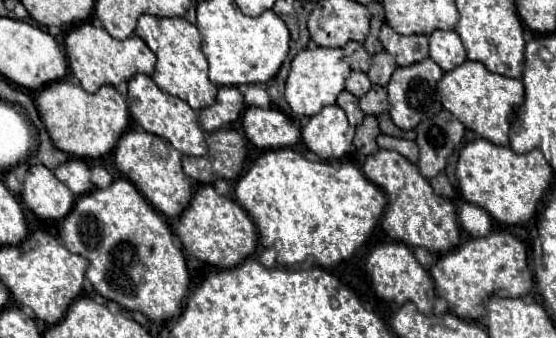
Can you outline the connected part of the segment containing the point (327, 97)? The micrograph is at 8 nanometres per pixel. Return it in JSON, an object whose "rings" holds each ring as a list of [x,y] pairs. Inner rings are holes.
{"rings":[[[310,41],[306,50],[300,50],[292,64],[290,74],[286,78],[286,100],[294,114],[314,116],[328,104],[336,104],[336,96],[344,90],[346,76],[350,74],[350,64],[344,56],[342,48],[322,48]]]}

